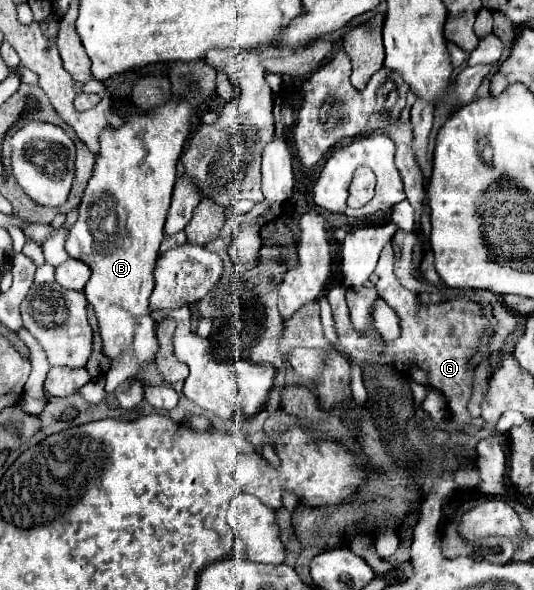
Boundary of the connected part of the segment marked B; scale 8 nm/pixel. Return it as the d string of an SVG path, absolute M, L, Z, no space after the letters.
M171 98L171 102L167 102L165 106L157 106L147 114L127 118L125 126L121 126L119 130L111 128L101 134L101 150L97 154L93 178L89 180L79 206L79 220L69 230L69 240L65 240L67 254L91 268L91 278L85 284L83 294L95 308L99 334L103 340L103 354L111 362L109 370L105 372L105 392L115 392L121 382L135 378L141 370L155 362L159 350L155 320L149 310L149 296L155 286L153 268L159 256L159 246L163 242L163 226L171 204L171 192L177 180L177 160L183 152L187 134L191 132L191 106L193 102Z

